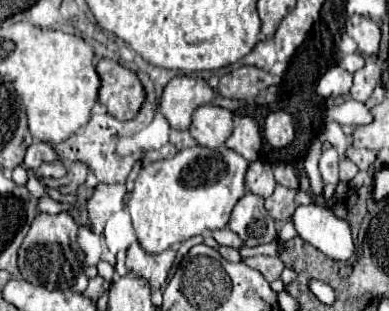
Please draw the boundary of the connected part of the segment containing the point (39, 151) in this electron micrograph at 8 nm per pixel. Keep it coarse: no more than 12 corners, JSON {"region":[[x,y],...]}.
{"region":[[36,141],[26,151],[24,169],[58,161],[54,145]]}

